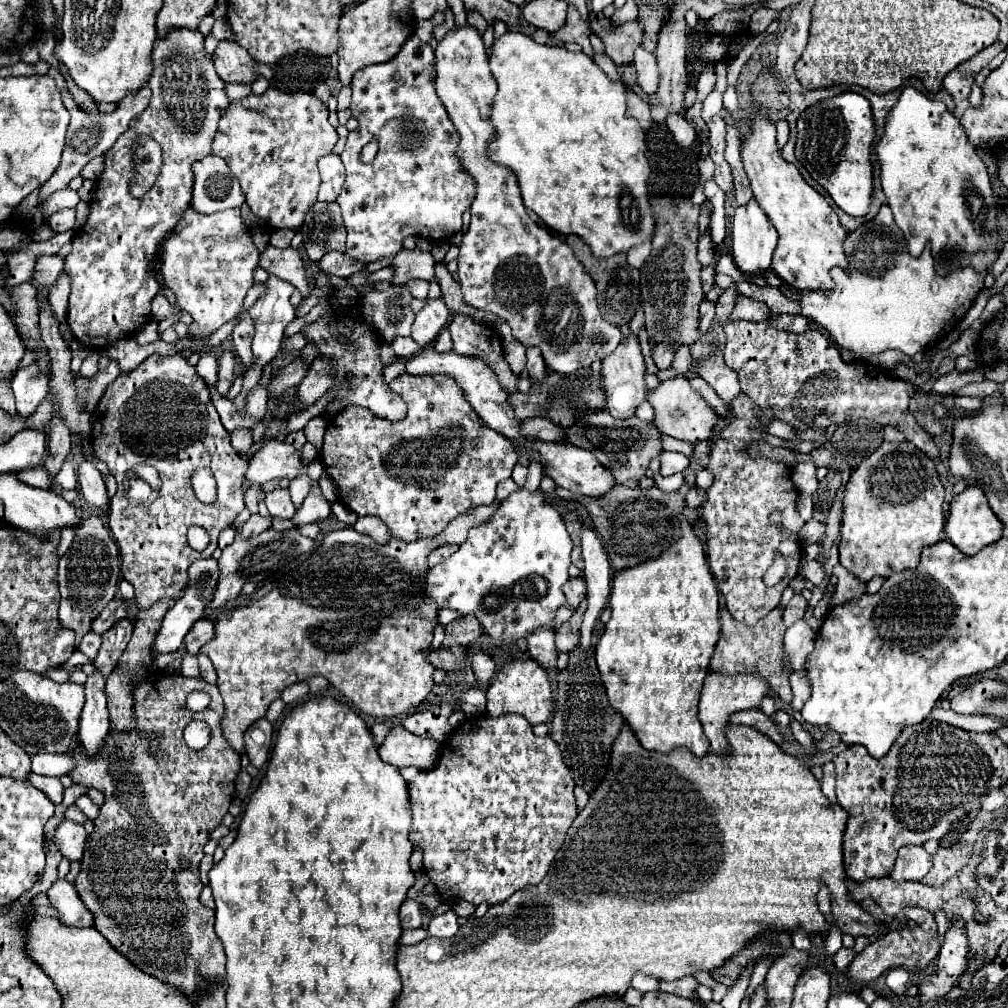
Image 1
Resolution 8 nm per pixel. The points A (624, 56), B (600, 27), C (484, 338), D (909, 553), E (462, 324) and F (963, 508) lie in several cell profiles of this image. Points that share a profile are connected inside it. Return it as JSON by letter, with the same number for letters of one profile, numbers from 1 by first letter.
{"A":1,"B":1,"C":2,"D":3,"E":2,"F":4}

